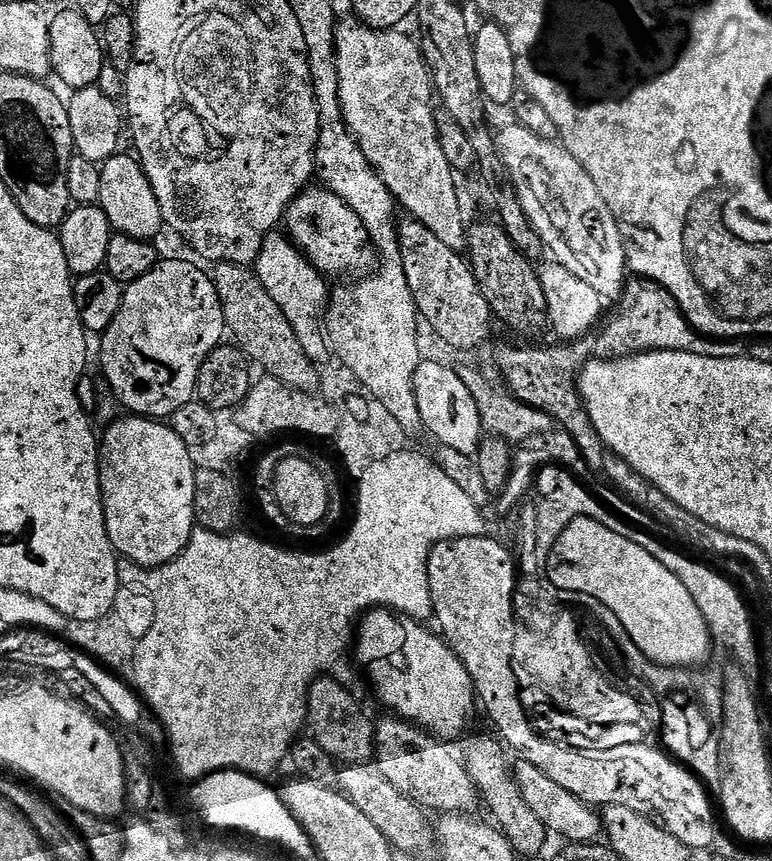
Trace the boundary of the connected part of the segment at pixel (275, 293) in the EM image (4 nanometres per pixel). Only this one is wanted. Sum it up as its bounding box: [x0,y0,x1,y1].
[254,230,330,342]

